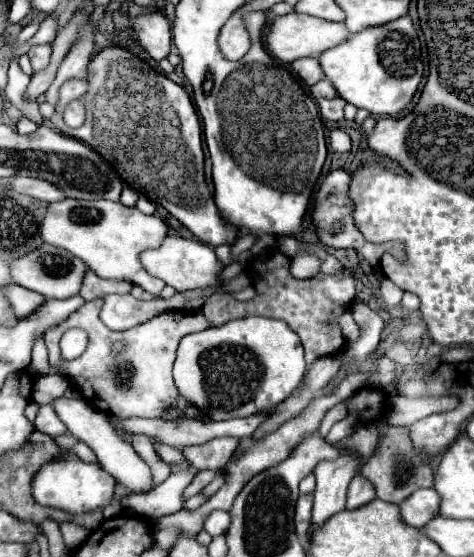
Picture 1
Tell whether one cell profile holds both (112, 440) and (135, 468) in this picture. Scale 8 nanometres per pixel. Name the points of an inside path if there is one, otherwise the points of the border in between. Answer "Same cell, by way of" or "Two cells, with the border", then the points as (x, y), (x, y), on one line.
Same cell, by way of (117, 458)

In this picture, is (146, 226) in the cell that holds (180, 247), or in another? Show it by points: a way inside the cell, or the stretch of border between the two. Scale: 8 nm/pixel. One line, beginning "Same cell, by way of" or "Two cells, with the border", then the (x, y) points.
Two cells, with the border (166, 285), (166, 282), (151, 276), (146, 271), (146, 268), (143, 268), (139, 256), (141, 252), (148, 249), (158, 248), (170, 233)

